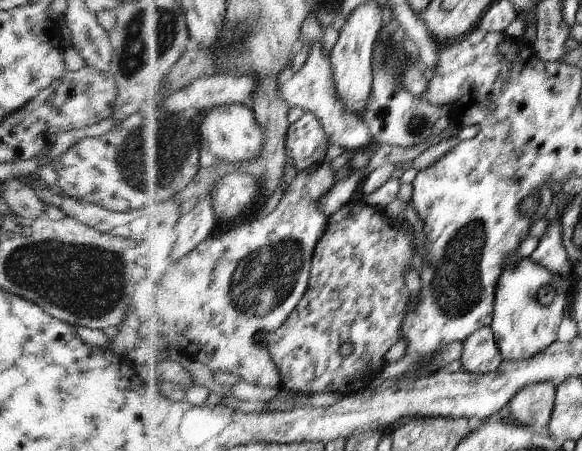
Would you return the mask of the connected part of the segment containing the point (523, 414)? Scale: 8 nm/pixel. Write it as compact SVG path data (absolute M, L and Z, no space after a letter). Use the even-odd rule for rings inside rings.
M548 381L526 385L507 402L509 414L530 428L545 431L555 403L555 387Z

